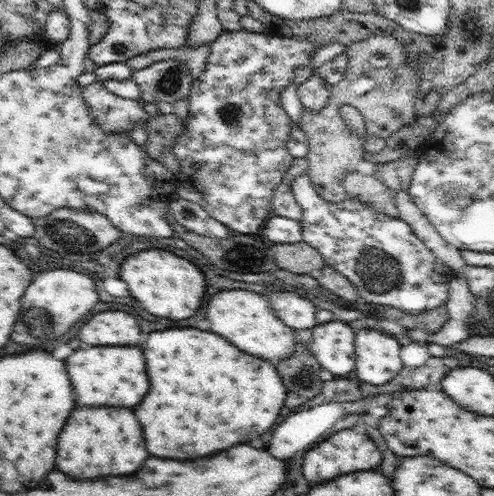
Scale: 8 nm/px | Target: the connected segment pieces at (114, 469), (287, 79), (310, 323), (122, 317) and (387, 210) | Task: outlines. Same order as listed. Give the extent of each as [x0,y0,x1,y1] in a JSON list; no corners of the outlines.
[[56,408,148,480],[173,29,318,234],[270,292,318,332],[78,310,140,346],[343,171,399,218]]

